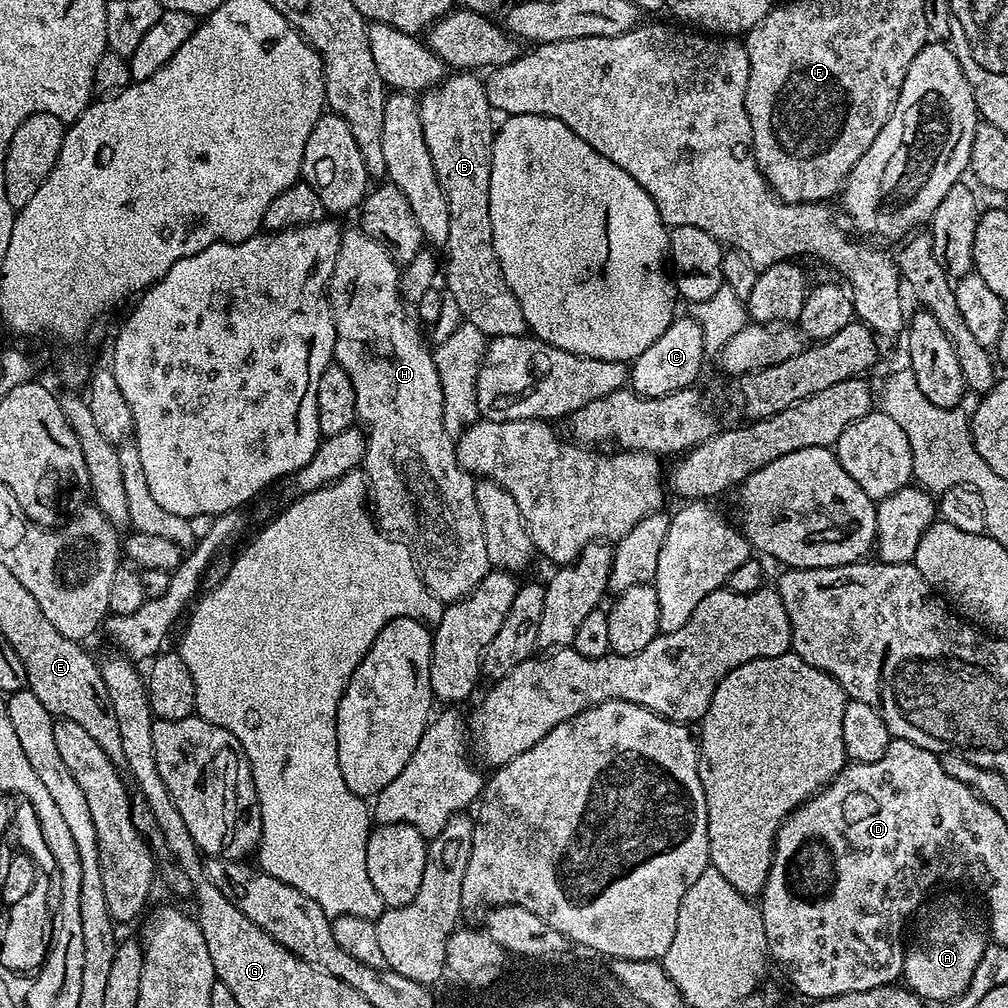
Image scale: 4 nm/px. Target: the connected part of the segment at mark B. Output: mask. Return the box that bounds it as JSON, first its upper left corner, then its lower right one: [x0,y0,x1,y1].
[419,70,528,338]

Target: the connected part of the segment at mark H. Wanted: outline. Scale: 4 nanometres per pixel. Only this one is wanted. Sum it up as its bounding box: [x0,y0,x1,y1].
[328,226,490,602]

